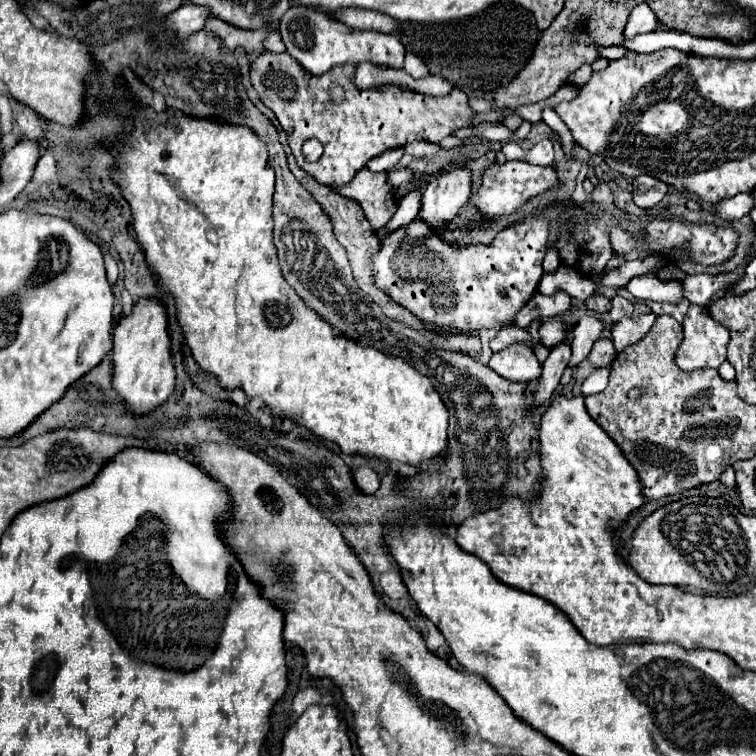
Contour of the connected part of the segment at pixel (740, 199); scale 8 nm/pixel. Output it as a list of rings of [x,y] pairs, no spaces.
[[[739,194],[739,196],[731,196],[727,200],[719,200],[715,204],[715,214],[721,220],[739,220],[741,216],[745,216],[749,210],[753,208],[753,194]]]

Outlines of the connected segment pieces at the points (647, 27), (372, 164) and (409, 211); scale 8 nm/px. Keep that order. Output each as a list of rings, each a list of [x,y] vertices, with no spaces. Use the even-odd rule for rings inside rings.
[[[643,2],[643,4],[639,4],[639,6],[633,8],[633,12],[631,12],[631,16],[629,16],[629,22],[627,22],[627,26],[625,26],[625,38],[633,40],[633,38],[639,36],[639,34],[655,32],[657,26],[659,26],[657,16],[651,12],[649,4]]]
[[[389,148],[387,152],[375,156],[373,160],[367,162],[367,168],[373,172],[389,172],[391,168],[397,166],[397,162],[403,158],[405,150],[403,148]]]
[[[419,188],[419,192],[409,192],[405,198],[401,198],[397,212],[393,214],[393,218],[387,224],[387,232],[393,232],[393,230],[401,228],[403,224],[409,224],[411,220],[417,218],[419,208],[421,208],[421,198],[423,198],[421,192],[423,190]]]

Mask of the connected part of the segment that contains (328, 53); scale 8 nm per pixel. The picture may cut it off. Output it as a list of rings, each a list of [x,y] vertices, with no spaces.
[[[293,4],[279,24],[279,32],[287,46],[287,52],[311,74],[325,74],[333,66],[339,64],[361,64],[373,62],[387,68],[403,68],[405,64],[405,48],[395,34],[367,32],[367,30],[351,30],[343,22],[331,20],[315,8],[303,8],[301,4]]]

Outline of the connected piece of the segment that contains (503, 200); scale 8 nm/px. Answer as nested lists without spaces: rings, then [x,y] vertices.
[[[505,162],[505,164],[495,164],[491,166],[485,176],[481,186],[473,192],[471,200],[473,204],[479,208],[481,214],[485,214],[487,218],[499,218],[503,214],[511,214],[515,212],[515,208],[519,208],[523,202],[527,202],[531,196],[541,194],[543,190],[557,186],[559,180],[553,172],[553,168],[547,166],[533,166],[529,162]]]

